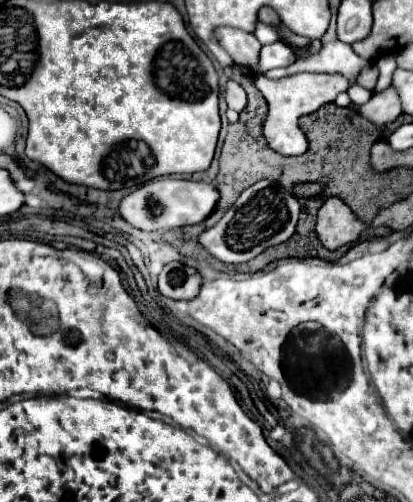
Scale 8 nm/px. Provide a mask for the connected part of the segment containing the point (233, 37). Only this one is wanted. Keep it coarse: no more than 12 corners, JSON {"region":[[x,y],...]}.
{"region":[[217,29],[217,39],[235,65],[257,65],[261,43],[253,33]]}

